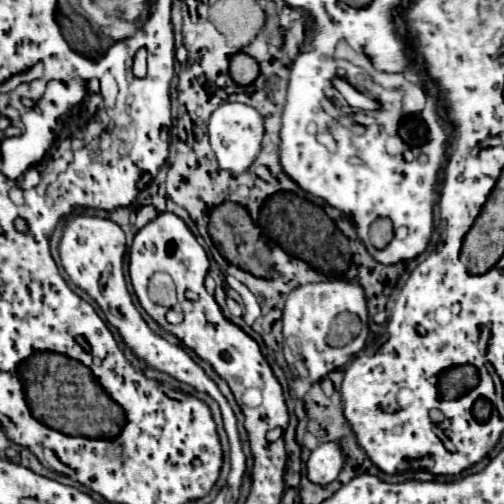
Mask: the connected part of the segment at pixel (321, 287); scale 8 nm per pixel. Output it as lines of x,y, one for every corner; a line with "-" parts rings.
326,280
326,282
318,282
318,284
304,284
304,286
298,286
296,290
292,290
286,300
284,316
282,316
284,340
288,340
292,336
300,340
300,358
304,360
304,366
308,370
308,382
312,382
312,384
320,382
328,372
344,366
356,352
360,352
364,348
366,336
368,336
366,324
362,328
362,334
348,346
330,348
326,344
328,328
330,328
332,320
342,312
350,312
350,314
356,314
358,318
366,318
366,324
368,324
364,290
360,284
350,284
346,280

